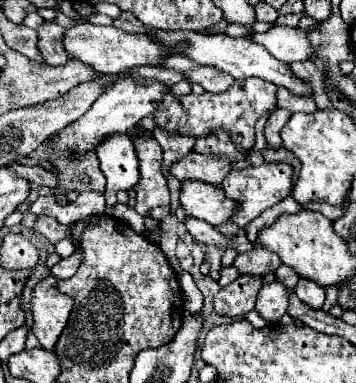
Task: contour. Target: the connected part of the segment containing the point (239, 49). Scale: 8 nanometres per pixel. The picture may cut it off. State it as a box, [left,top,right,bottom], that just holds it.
[150,32,310,96]

